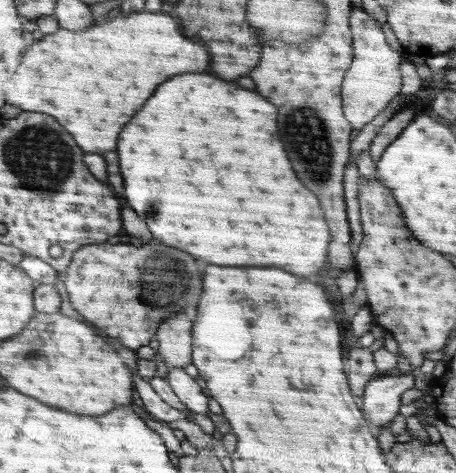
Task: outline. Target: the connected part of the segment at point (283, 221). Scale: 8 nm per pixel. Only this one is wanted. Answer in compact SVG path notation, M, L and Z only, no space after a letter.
M204 73L172 77L158 89L146 103L146 109L126 125L118 147L126 195L158 241L186 249L194 257L204 257L214 265L274 265L302 277L310 277L322 266L328 266L334 229L326 221L326 209L320 211L322 201L316 201L312 195L314 189L298 177L298 169L290 161L290 149L286 149L286 137L282 137L282 125L278 125L280 137L276 133L276 111L278 105L274 107L264 97Z

